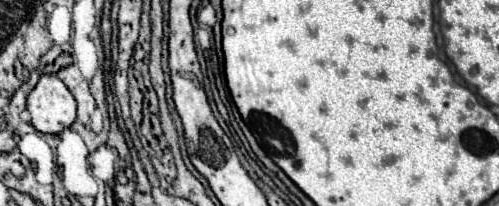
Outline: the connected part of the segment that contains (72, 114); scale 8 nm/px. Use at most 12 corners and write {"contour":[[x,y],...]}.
{"contour":[[44,74],[28,94],[38,132],[60,134],[76,120],[76,100]]}

